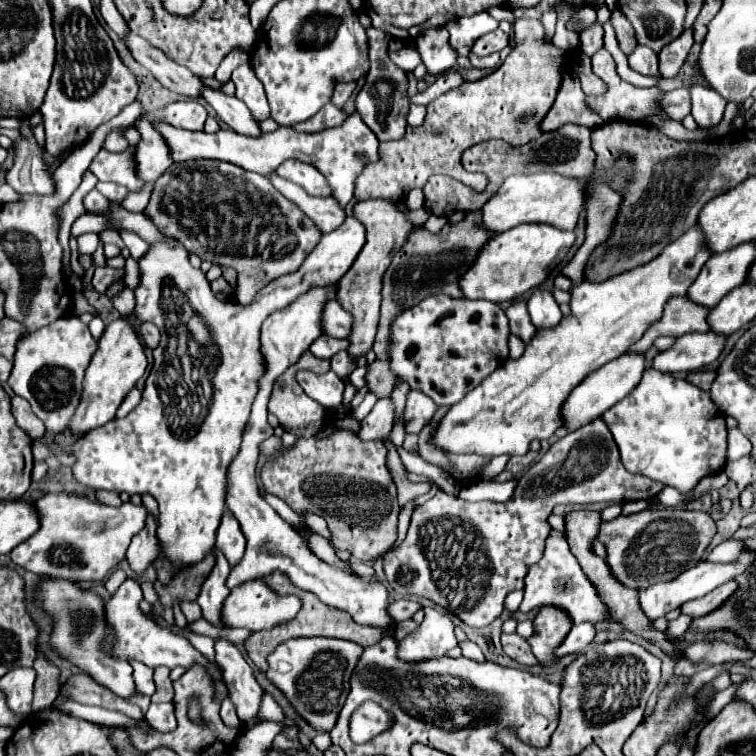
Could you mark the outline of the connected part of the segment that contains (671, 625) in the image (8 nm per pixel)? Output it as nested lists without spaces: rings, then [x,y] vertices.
[[[678,616],[676,620],[672,620],[672,622],[668,622],[668,626],[666,626],[666,630],[664,630],[664,636],[682,636],[682,634],[686,634],[686,630],[688,630],[688,626],[690,626],[690,616]]]

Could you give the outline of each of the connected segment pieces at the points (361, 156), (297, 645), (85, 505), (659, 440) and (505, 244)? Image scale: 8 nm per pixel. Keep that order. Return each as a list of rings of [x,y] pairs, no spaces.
[[[358,112],[350,114],[342,122],[342,126],[322,130],[316,134],[304,134],[292,128],[278,128],[276,132],[262,134],[260,138],[240,136],[238,132],[232,132],[232,130],[218,130],[216,134],[188,132],[188,130],[172,128],[172,124],[164,124],[162,120],[154,120],[152,126],[164,136],[174,162],[184,162],[194,158],[216,158],[264,176],[274,172],[286,158],[298,158],[302,162],[308,162],[314,168],[318,168],[322,176],[328,180],[328,186],[332,188],[332,198],[336,198],[342,208],[346,208],[346,204],[352,200],[354,180],[362,172],[364,162],[378,160],[378,138],[376,134],[370,132],[370,128],[364,124]]]
[[[292,638],[268,656],[268,678],[314,730],[330,732],[350,692],[350,676],[360,654],[358,644],[340,638]]]
[[[50,492],[44,494],[40,500],[34,502],[34,510],[40,514],[40,528],[32,534],[24,544],[18,544],[10,552],[10,560],[24,570],[30,570],[40,576],[58,576],[68,578],[74,582],[96,582],[102,580],[112,568],[116,568],[122,558],[126,556],[126,548],[130,538],[144,528],[146,522],[146,508],[134,506],[130,502],[122,504],[120,508],[112,508],[100,502],[92,502],[86,496],[72,494],[72,492]]]
[[[646,368],[640,384],[624,398],[604,412],[604,422],[612,430],[614,442],[620,450],[622,464],[628,472],[644,474],[656,482],[672,486],[680,492],[692,490],[702,478],[724,470],[728,460],[728,426],[722,412],[712,404],[710,392],[690,384],[686,378]]]
[[[520,224],[516,228],[510,228],[502,234],[496,234],[492,236],[482,248],[480,252],[476,254],[476,260],[460,274],[460,290],[464,292],[466,298],[470,300],[490,300],[490,302],[504,302],[504,300],[514,300],[518,296],[522,296],[524,292],[528,290],[534,290],[538,286],[542,286],[542,282],[546,280],[548,276],[548,270],[550,266],[556,266],[564,260],[568,248],[572,246],[574,242],[574,232],[562,232],[554,226],[546,226],[546,224]]]

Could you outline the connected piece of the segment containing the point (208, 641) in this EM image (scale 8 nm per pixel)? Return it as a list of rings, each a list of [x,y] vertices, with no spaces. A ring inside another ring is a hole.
[[[194,632],[186,634],[186,638],[190,638],[190,642],[192,642],[202,654],[206,654],[206,658],[214,658],[214,638],[210,638],[210,636],[200,636],[200,634],[194,634]]]

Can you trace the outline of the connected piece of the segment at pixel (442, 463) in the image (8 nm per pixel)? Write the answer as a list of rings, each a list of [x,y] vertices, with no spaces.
[[[440,406],[438,408],[438,412],[436,412],[436,416],[432,418],[432,422],[420,432],[420,456],[426,460],[426,462],[430,462],[430,464],[436,464],[436,466],[440,466],[442,470],[450,470],[450,460],[446,458],[446,454],[444,452],[440,452],[438,448],[434,448],[434,446],[430,446],[428,444],[428,440],[430,440],[430,434],[434,432],[434,428],[436,428],[436,424],[438,424],[438,420],[446,414],[446,406]]]

